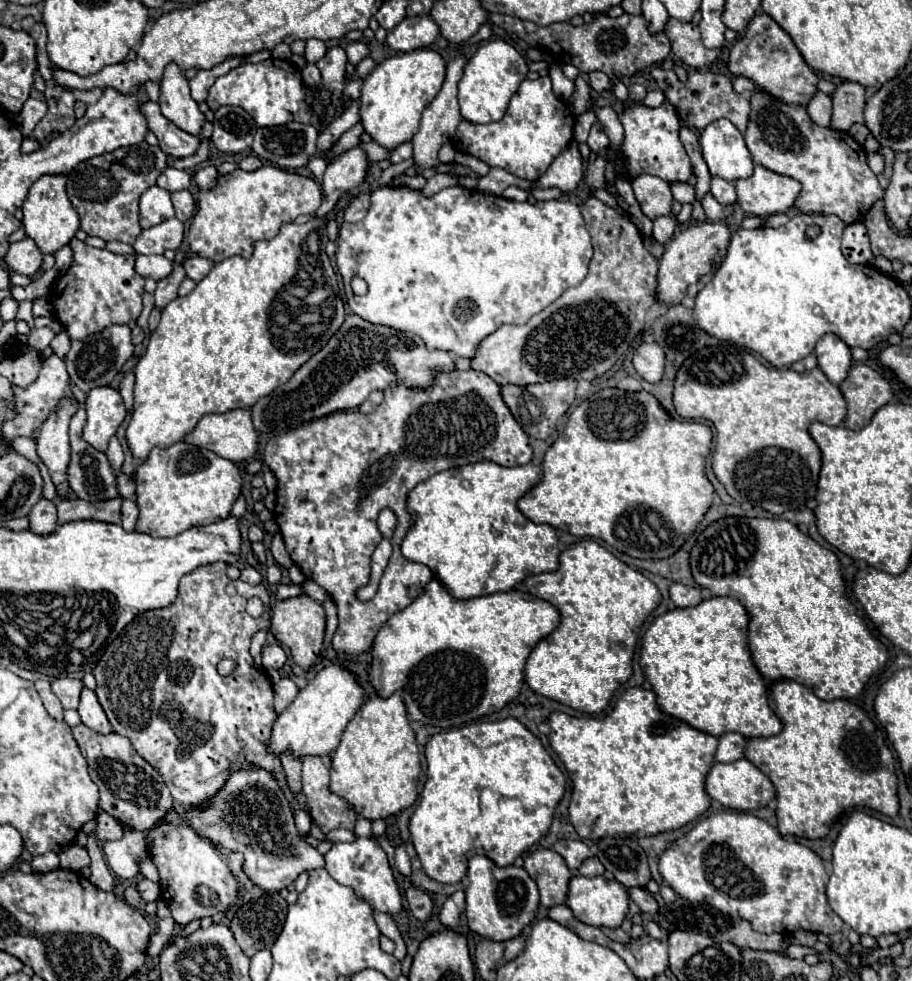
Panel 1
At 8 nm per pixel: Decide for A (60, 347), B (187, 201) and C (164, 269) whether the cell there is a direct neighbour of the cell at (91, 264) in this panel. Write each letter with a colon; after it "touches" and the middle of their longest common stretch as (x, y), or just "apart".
A: touches (67, 333)
B: apart
C: touches (135, 269)

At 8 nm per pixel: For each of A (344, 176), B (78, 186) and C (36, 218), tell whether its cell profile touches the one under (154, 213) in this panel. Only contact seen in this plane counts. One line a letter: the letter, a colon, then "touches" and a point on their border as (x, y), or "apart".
A: apart
B: touches (138, 205)
C: apart

